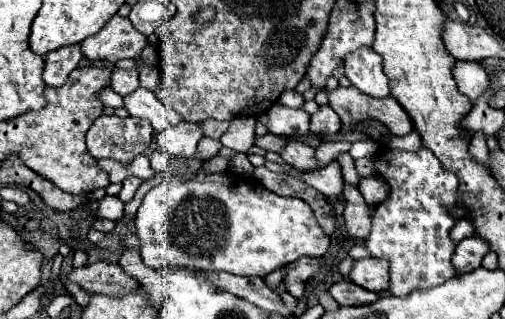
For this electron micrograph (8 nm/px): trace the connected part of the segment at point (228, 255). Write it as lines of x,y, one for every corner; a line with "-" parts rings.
203,166
192,180
185,181
179,176
166,178
144,196
136,212
136,234
142,242
142,262
154,270
184,264
196,270
224,270
258,278
264,278
302,256
322,258
330,248
330,238
320,230
312,208
300,198
282,198
264,190
264,186
252,178
241,178
228,170
221,174
207,173

